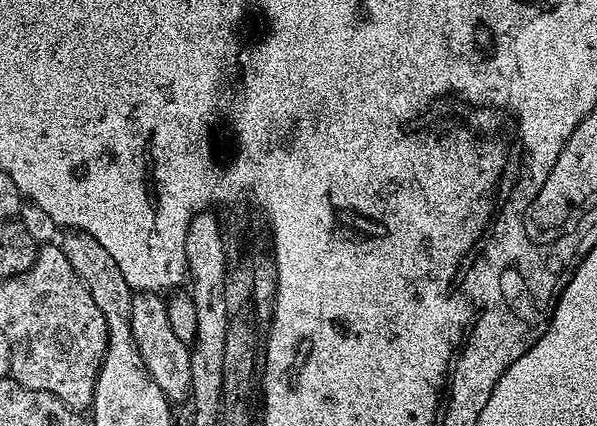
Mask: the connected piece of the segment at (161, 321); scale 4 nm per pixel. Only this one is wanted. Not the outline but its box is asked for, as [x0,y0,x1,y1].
[131,293,191,401]

